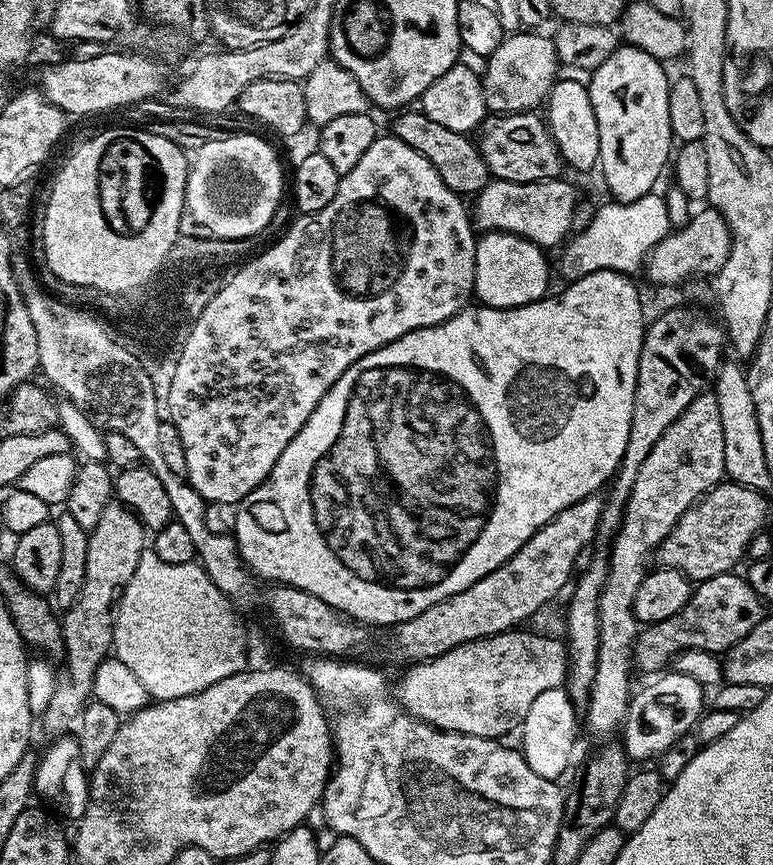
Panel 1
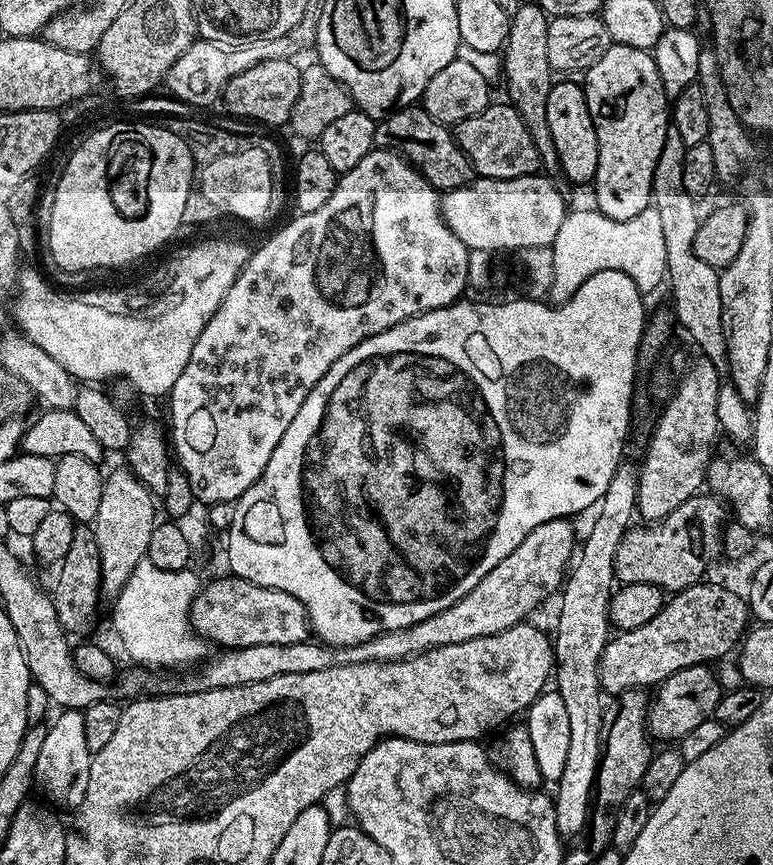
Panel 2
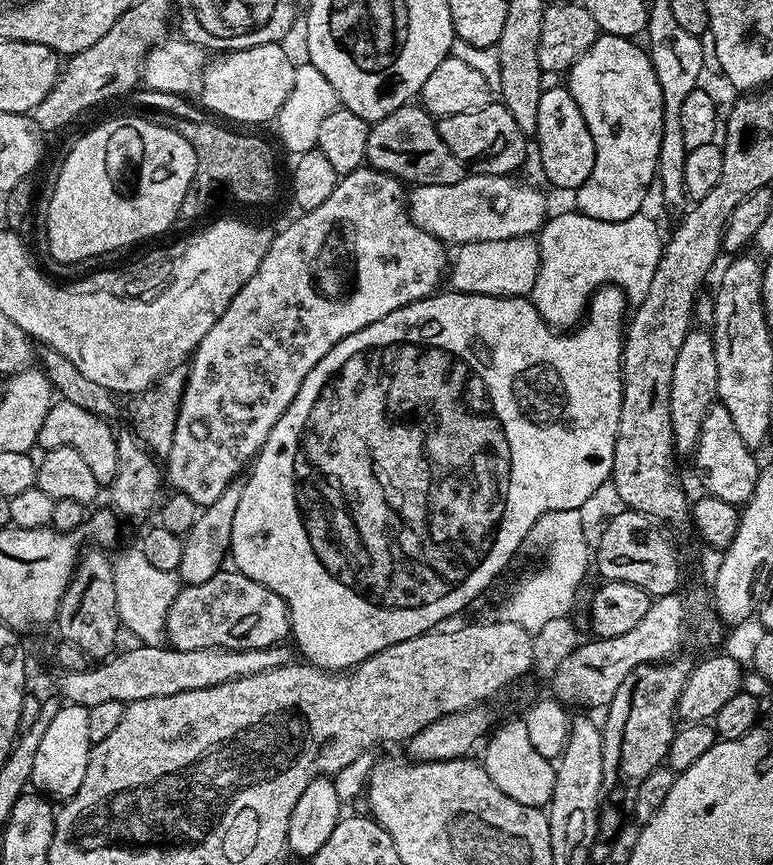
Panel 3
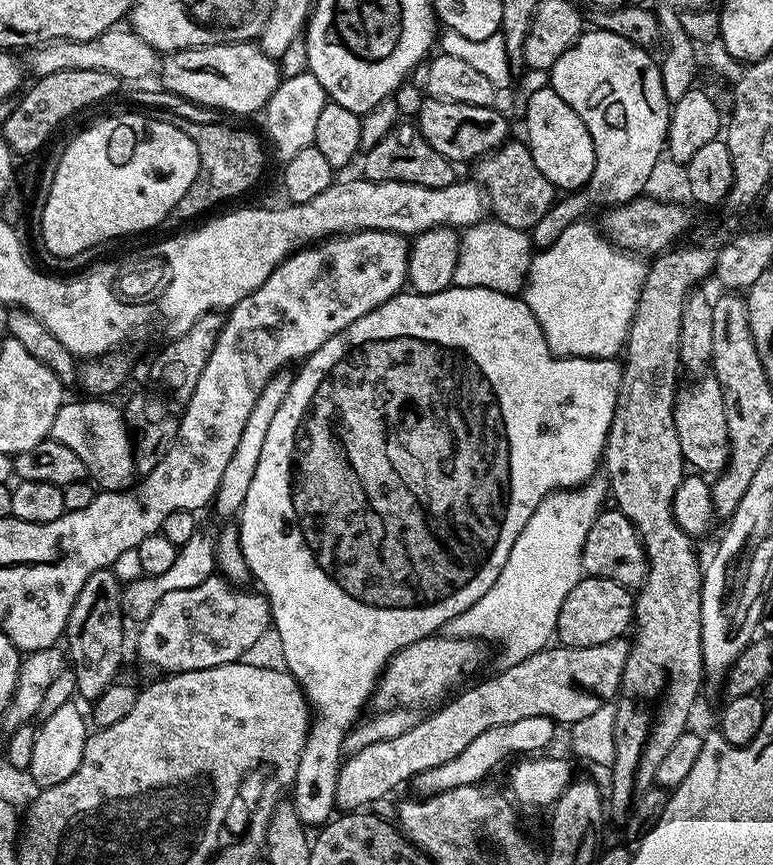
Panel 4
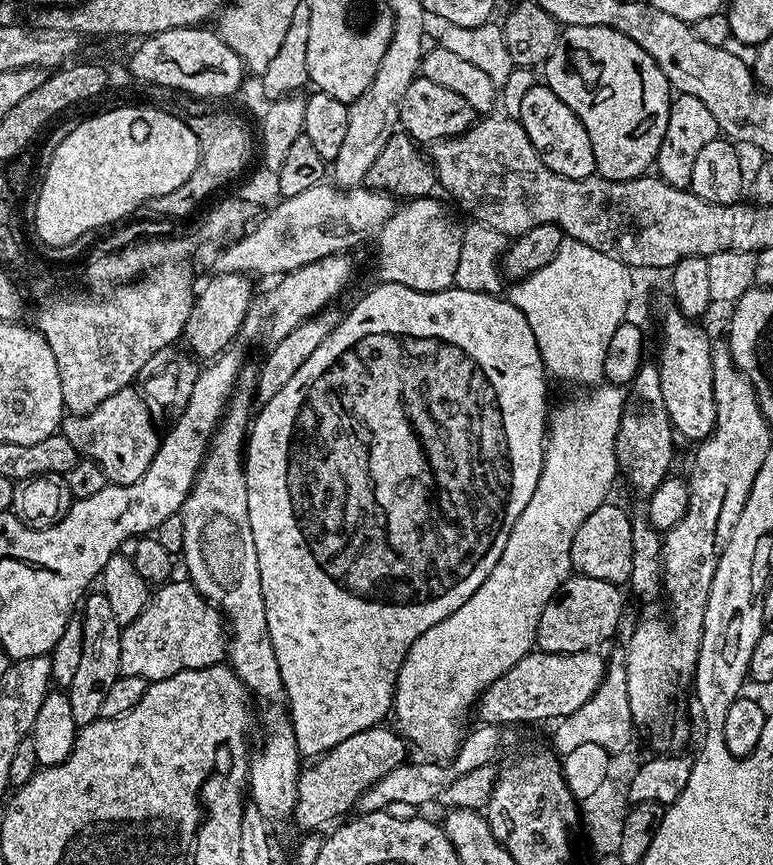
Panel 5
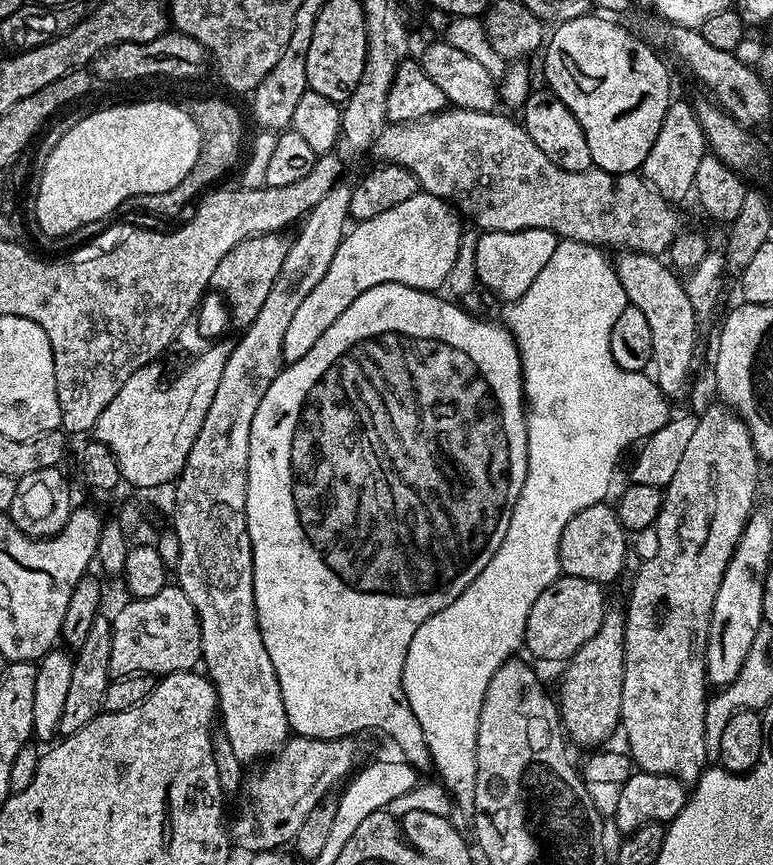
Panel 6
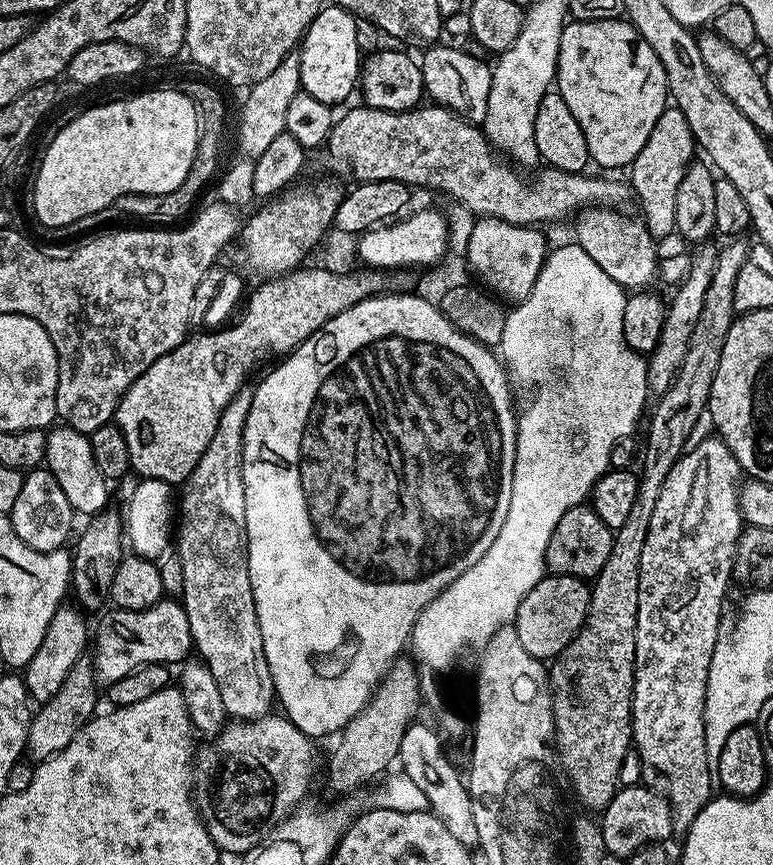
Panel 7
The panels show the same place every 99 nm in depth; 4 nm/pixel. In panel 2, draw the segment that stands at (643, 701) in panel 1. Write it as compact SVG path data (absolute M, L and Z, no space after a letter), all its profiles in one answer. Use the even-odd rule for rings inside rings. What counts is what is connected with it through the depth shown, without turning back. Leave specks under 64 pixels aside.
M695 664L686 670L678 670L655 689L648 705L648 730L660 742L679 742L694 726L713 719L722 695L715 671L709 665Z

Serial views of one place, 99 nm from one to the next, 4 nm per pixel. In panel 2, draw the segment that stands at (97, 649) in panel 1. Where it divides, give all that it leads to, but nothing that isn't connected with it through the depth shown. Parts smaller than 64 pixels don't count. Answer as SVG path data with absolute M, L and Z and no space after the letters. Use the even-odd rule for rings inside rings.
M126 466L116 468L104 476L102 486L102 502L98 502L98 514L94 521L94 531L98 542L98 554L102 558L101 597L105 601L115 601L117 594L126 586L130 574L134 574L134 566L142 562L148 555L150 534L154 534L158 523L157 497L152 495L138 478Z

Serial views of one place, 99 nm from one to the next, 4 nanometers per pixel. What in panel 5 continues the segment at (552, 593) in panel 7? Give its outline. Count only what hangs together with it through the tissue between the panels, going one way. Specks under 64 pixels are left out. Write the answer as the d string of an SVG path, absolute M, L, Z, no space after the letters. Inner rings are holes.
M579 574L569 575L562 586L546 602L542 614L538 618L535 647L541 652L550 654L574 654L575 652L591 652L599 649L603 640L608 640L620 628L620 619L624 616L624 596L619 587L610 582L602 582L602 578L586 578Z

